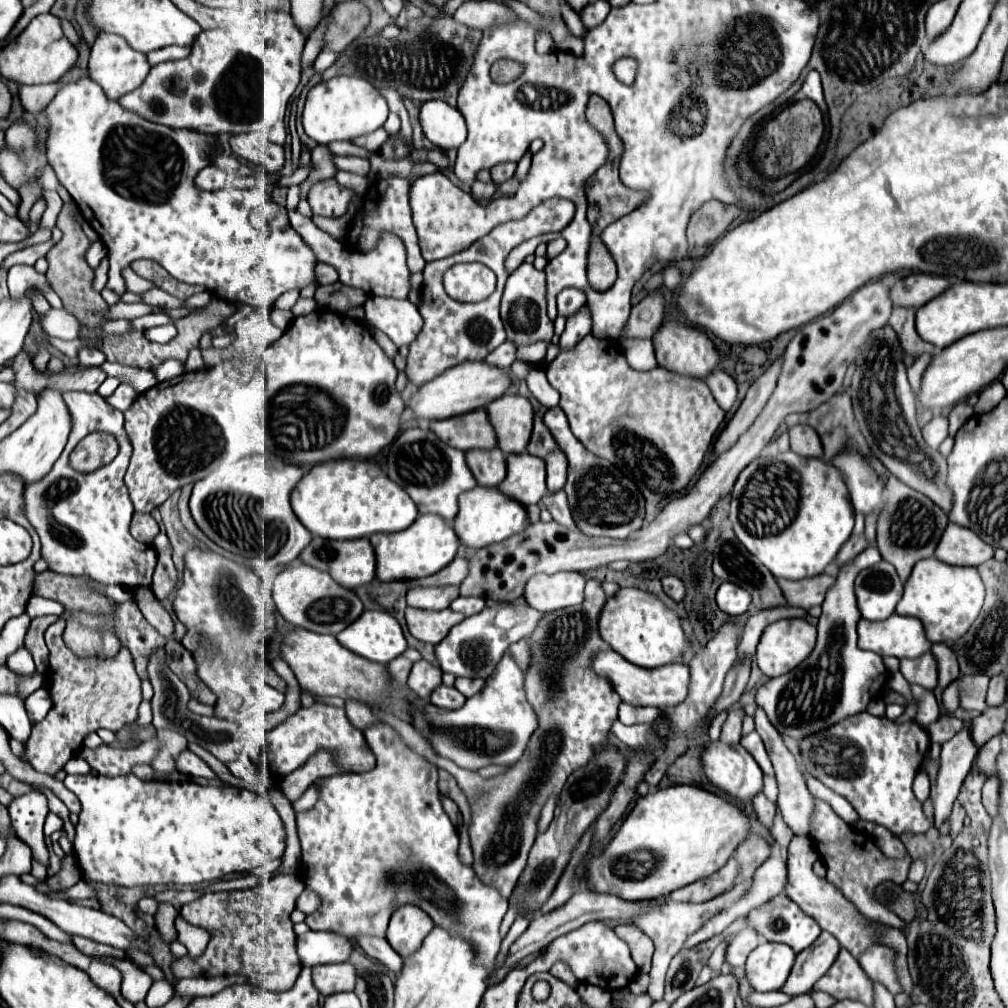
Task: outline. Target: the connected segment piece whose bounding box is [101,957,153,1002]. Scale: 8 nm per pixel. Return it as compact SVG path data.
M101 957L104 962L117 966L123 974L123 986L121 986L121 994L129 1000L129 1002L143 1002L153 978L143 972L139 966L135 966L130 959L116 959L112 957Z

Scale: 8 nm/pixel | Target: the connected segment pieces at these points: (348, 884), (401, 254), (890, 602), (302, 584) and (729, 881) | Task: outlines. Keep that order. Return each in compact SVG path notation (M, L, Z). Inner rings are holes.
M377 722L377 724L371 724L363 730L365 734L365 740L367 744L371 744L371 752L375 754L377 758L377 766L369 772L363 772L363 774L335 774L335 776L329 776L329 778L319 778L313 782L313 786L319 790L319 800L317 804L307 812L307 814L299 814L297 816L297 828L299 828L299 840L301 840L301 850L303 850L303 858L301 858L301 870L303 870L303 880L305 880L305 886L315 892L321 900L319 908L309 914L305 918L305 924L311 928L311 930L325 930L325 932L335 932L335 934L341 934L341 936L347 936L347 938L355 938L355 934L373 934L373 936L385 936L385 930L387 930L387 924L389 924L389 918L391 914L399 908L399 906L405 906L405 904L413 904L413 906L419 906L423 912L427 912L435 924L439 926L447 926L447 930L455 930L455 934L463 934L463 938L471 938L471 942L475 942L475 950L479 950L479 958L483 958L483 962L487 962L487 966L493 966L493 960L499 952L499 946L501 946L501 936L499 936L499 926L501 926L501 920L507 912L507 900L499 894L499 890L495 886L487 886L479 880L479 876L475 874L475 870L467 864L463 864L459 860L459 836L457 836L457 828L451 824L447 812L443 810L443 804L439 800L439 788L437 788L437 766L431 764L425 756L413 752L405 742L403 738L399 736L399 732L385 724L385 722Z
M297 210L289 212L289 220L291 220L291 226L295 228L295 232L313 250L317 262L331 264L339 272L339 282L343 282L347 286L353 286L353 288L361 288L369 296L407 298L411 272L407 270L407 264L405 264L407 250L405 250L405 244L403 244L403 240L399 236L395 236L391 232L381 232L381 236L377 240L377 246L373 250L369 250L369 252L353 252L347 246L343 246L339 240L331 238L327 232L319 230L311 222L311 218L301 216Z
M881 560L857 574L855 596L859 612L865 620L887 620L903 596L903 582L891 564Z
M295 560L291 566L287 566L285 570L281 570L275 576L273 600L275 600L277 612L289 624L311 630L311 632L333 634L333 636L339 634L341 630L345 630L351 622L355 622L363 612L363 604L353 590L339 586L331 578L331 574L321 572L301 560Z
M731 858L723 868L719 868L711 876L701 878L693 884L687 884L687 886L671 892L669 898L675 902L707 902L707 900L727 892L733 886L735 874L737 874L737 866L735 866L735 860Z

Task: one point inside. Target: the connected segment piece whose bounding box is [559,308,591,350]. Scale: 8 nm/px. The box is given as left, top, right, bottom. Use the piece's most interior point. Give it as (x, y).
(578, 327)

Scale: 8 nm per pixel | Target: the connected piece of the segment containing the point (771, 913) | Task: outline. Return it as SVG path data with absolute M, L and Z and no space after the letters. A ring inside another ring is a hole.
M779 894L767 904L751 910L749 926L753 926L765 940L783 942L797 954L809 948L821 934L815 918L805 914L785 894Z

